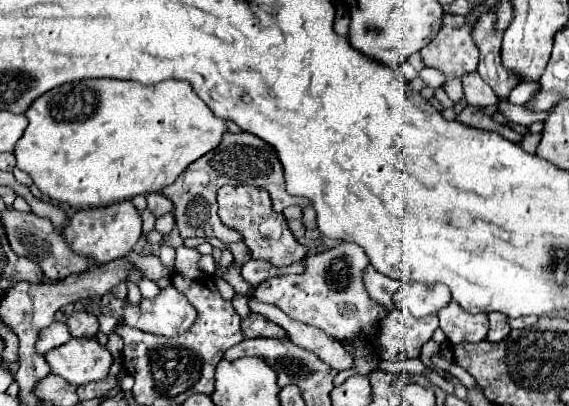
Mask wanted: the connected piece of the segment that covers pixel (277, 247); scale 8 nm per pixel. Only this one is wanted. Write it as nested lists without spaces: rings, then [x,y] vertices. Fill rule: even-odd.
[[[225,185],[217,191],[217,201],[219,201],[221,221],[227,227],[231,227],[243,235],[243,241],[249,247],[253,259],[269,261],[275,267],[285,267],[285,265],[291,265],[307,255],[309,249],[295,239],[295,235],[287,227],[287,219],[283,217],[283,213],[273,211],[269,193],[263,187]]]

